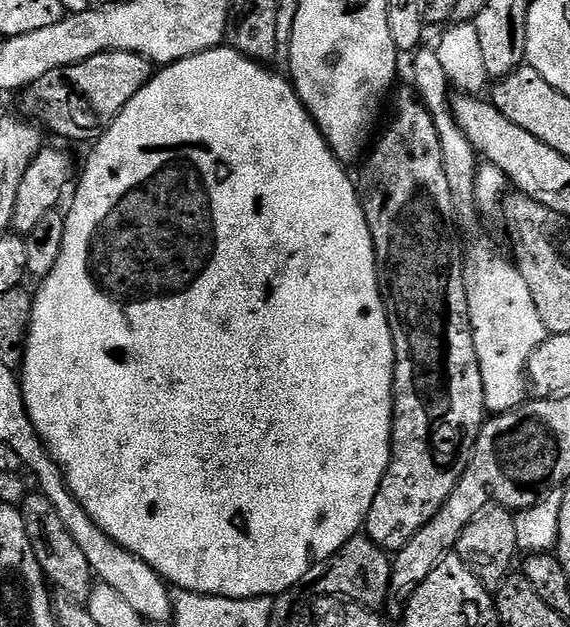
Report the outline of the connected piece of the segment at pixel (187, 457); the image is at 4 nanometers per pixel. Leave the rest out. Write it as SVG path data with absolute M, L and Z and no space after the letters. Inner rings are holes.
M228 47L208 49L199 55L191 55L173 65L158 68L148 83L134 95L119 111L111 127L98 137L92 146L93 154L85 165L85 174L76 182L72 190L73 202L65 213L63 231L63 251L51 271L35 289L33 314L29 324L29 336L25 339L25 359L19 366L21 394L27 415L35 431L45 444L53 462L61 469L67 487L75 499L87 511L87 515L105 534L117 541L119 547L131 551L143 563L147 563L161 576L161 580L186 593L201 593L205 597L226 597L227 599L251 599L252 597L272 597L298 588L311 570L326 561L347 539L362 532L371 503L381 486L383 475L389 466L389 454L393 439L393 368L395 367L395 347L391 327L387 319L385 304L377 282L377 260L373 250L371 231L363 215L361 200L357 197L357 186L352 176L345 174L346 166L337 160L329 145L323 139L313 117L305 110L297 98L297 92L284 76L272 73L262 62L244 57L237 50Z

